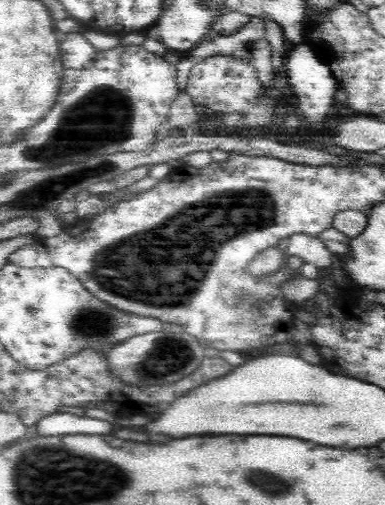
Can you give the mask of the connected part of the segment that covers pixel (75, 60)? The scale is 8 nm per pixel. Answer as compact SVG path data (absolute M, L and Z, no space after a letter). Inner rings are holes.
M77 32L62 36L59 52L64 69L75 71L92 68L98 55L98 50Z

